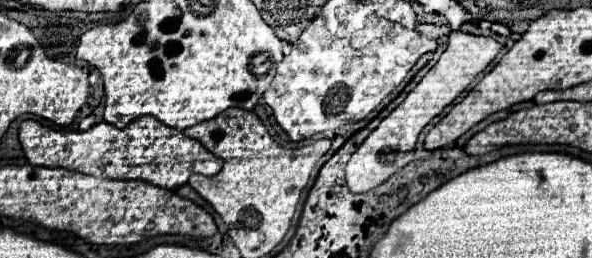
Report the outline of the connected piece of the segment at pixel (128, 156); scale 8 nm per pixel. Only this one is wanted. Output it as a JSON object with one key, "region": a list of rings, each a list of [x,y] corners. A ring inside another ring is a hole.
{"region":[[[141,116],[123,130],[101,122],[85,132],[55,130],[37,120],[25,120],[19,126],[19,142],[33,166],[67,168],[97,178],[143,180],[167,190],[177,190],[195,172],[213,176],[223,168],[223,160],[211,154],[201,142],[187,138],[181,130],[161,124],[153,116]]]}

